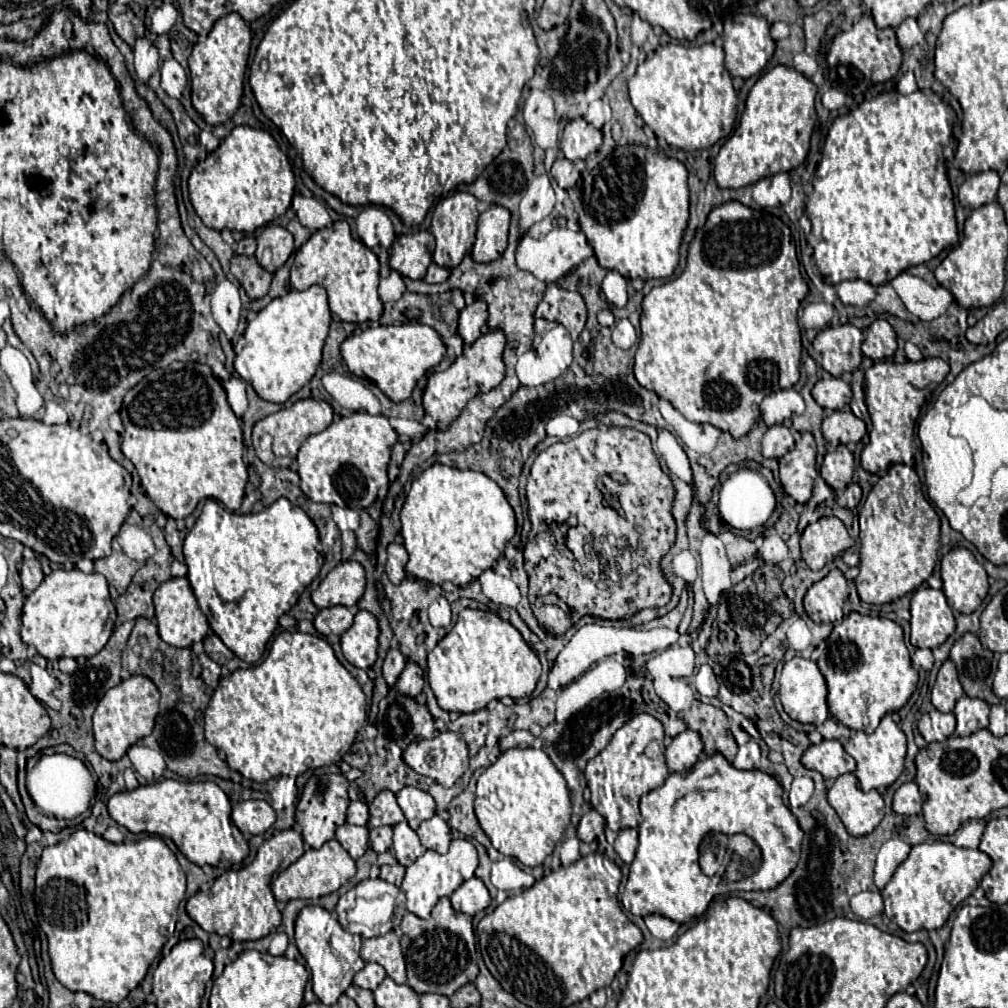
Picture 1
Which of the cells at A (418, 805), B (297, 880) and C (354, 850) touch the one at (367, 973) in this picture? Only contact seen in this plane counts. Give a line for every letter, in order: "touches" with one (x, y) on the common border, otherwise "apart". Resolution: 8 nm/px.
A: apart
B: apart
C: apart

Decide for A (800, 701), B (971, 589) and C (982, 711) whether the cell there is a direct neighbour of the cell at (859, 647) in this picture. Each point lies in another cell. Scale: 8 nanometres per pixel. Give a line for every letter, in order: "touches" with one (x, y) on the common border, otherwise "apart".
A: touches (826, 685)
B: apart
C: apart

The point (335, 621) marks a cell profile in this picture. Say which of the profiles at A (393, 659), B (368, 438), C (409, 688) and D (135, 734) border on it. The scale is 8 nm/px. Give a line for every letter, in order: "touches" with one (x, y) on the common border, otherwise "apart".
A: apart
B: apart
C: apart
D: apart

